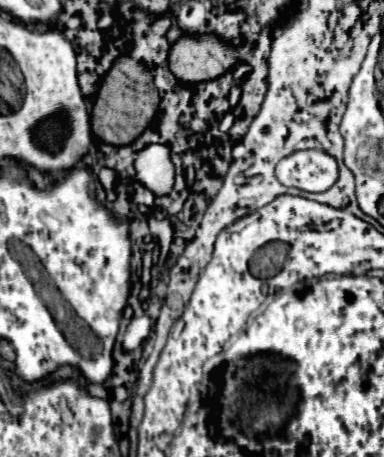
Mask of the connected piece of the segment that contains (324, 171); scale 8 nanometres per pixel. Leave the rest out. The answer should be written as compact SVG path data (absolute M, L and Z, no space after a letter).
M320 149L294 151L276 165L276 177L286 187L322 193L338 181L338 163Z

